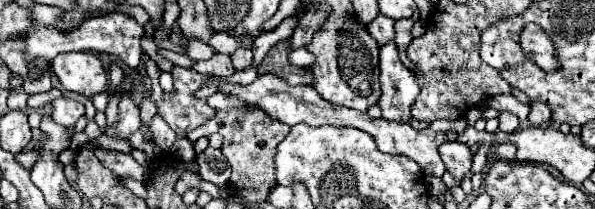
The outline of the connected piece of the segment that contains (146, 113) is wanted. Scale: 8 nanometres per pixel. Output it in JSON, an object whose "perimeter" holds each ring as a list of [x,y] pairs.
{"perimeter":[[[146,95],[146,97],[142,99],[139,108],[142,125],[146,127],[146,133],[150,135],[150,121],[152,121],[152,118],[157,114],[157,108],[154,101],[152,101],[152,99],[148,99],[148,97],[150,97],[150,95]]]}

